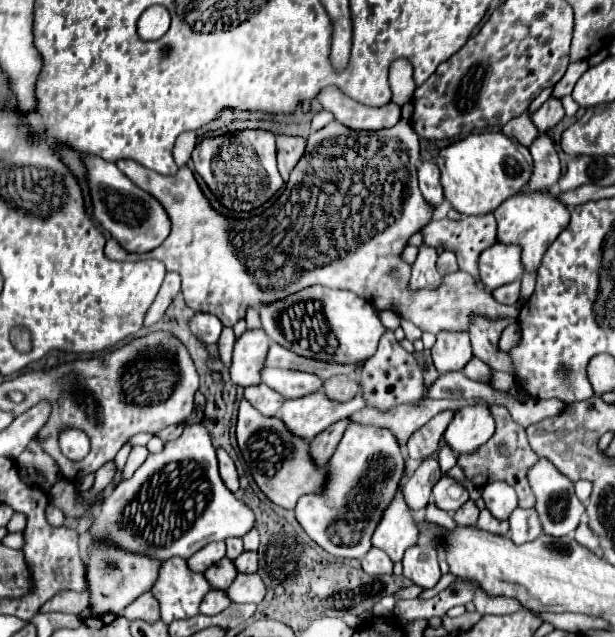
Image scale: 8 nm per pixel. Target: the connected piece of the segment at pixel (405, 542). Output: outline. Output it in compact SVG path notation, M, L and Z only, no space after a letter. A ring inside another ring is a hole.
M403 484L396 490L394 500L384 510L374 534L372 546L384 550L392 562L402 560L408 546L418 544L418 528L412 518L412 510L406 506L402 493Z

